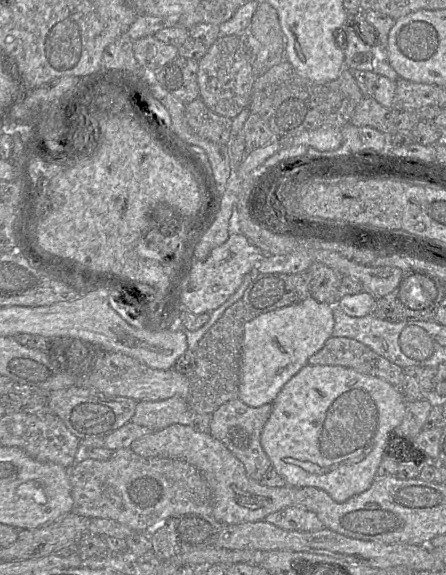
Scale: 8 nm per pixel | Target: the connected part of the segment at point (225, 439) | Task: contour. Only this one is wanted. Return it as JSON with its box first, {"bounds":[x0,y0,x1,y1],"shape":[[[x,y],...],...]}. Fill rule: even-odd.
{"bounds":[210,398,273,481],"shape":[[[239,398],[222,404],[211,414],[210,434],[221,441],[244,465],[251,478],[260,481],[272,467],[271,461],[261,445],[261,433],[273,404],[250,407]]]}

